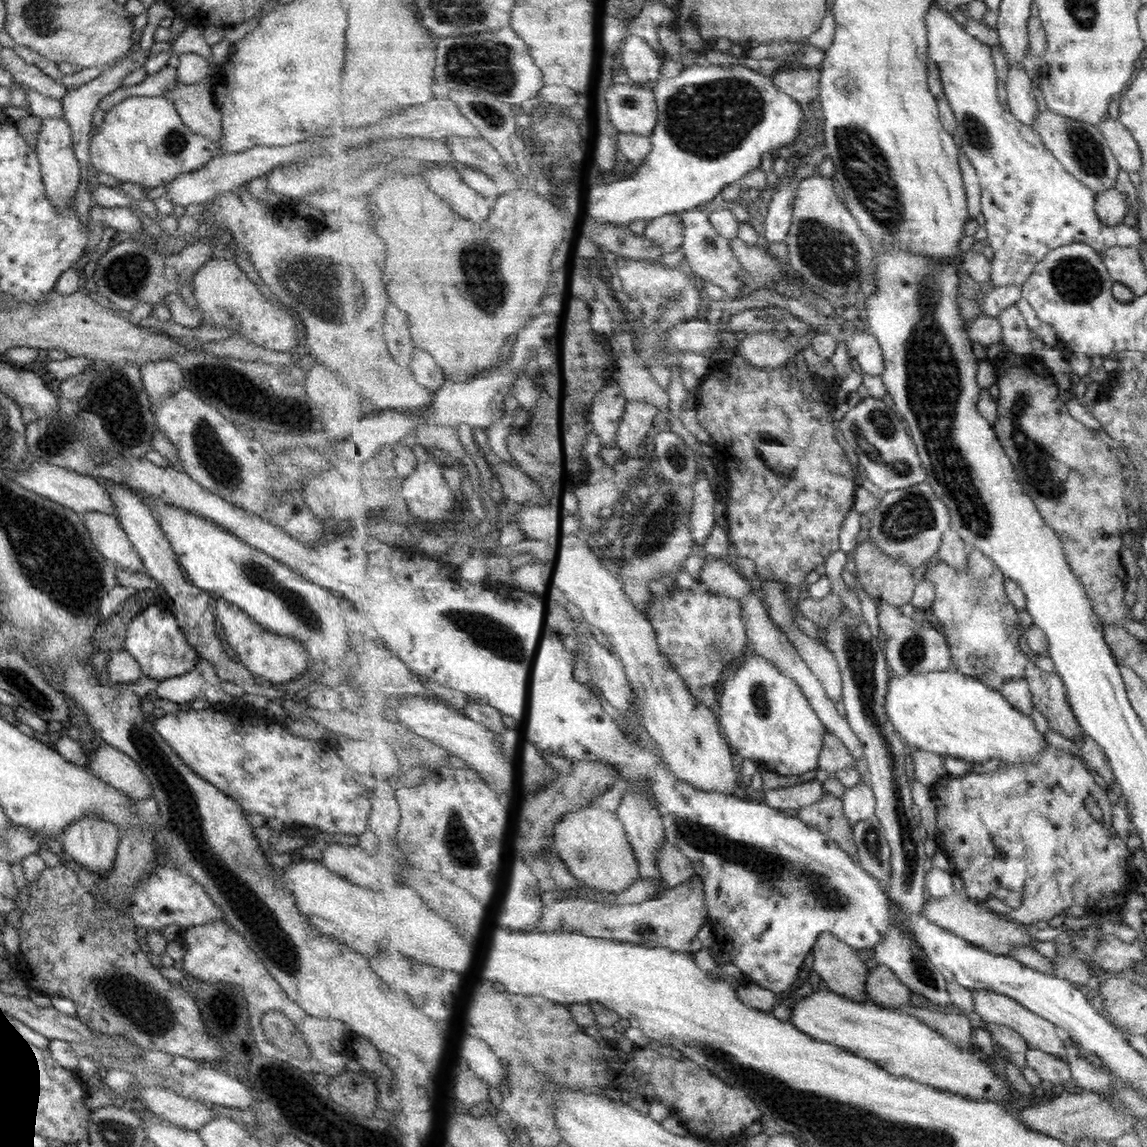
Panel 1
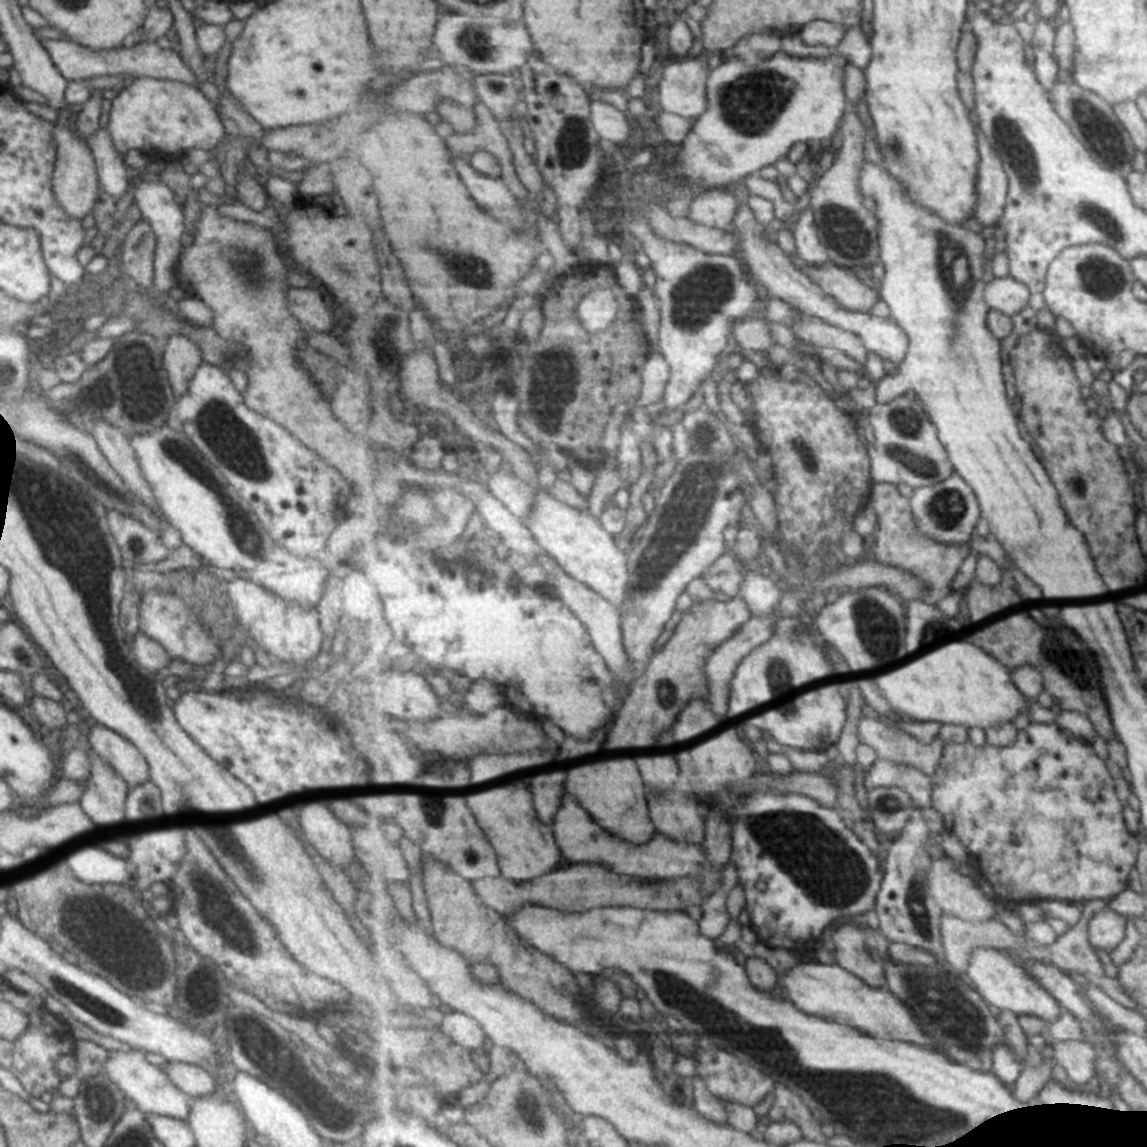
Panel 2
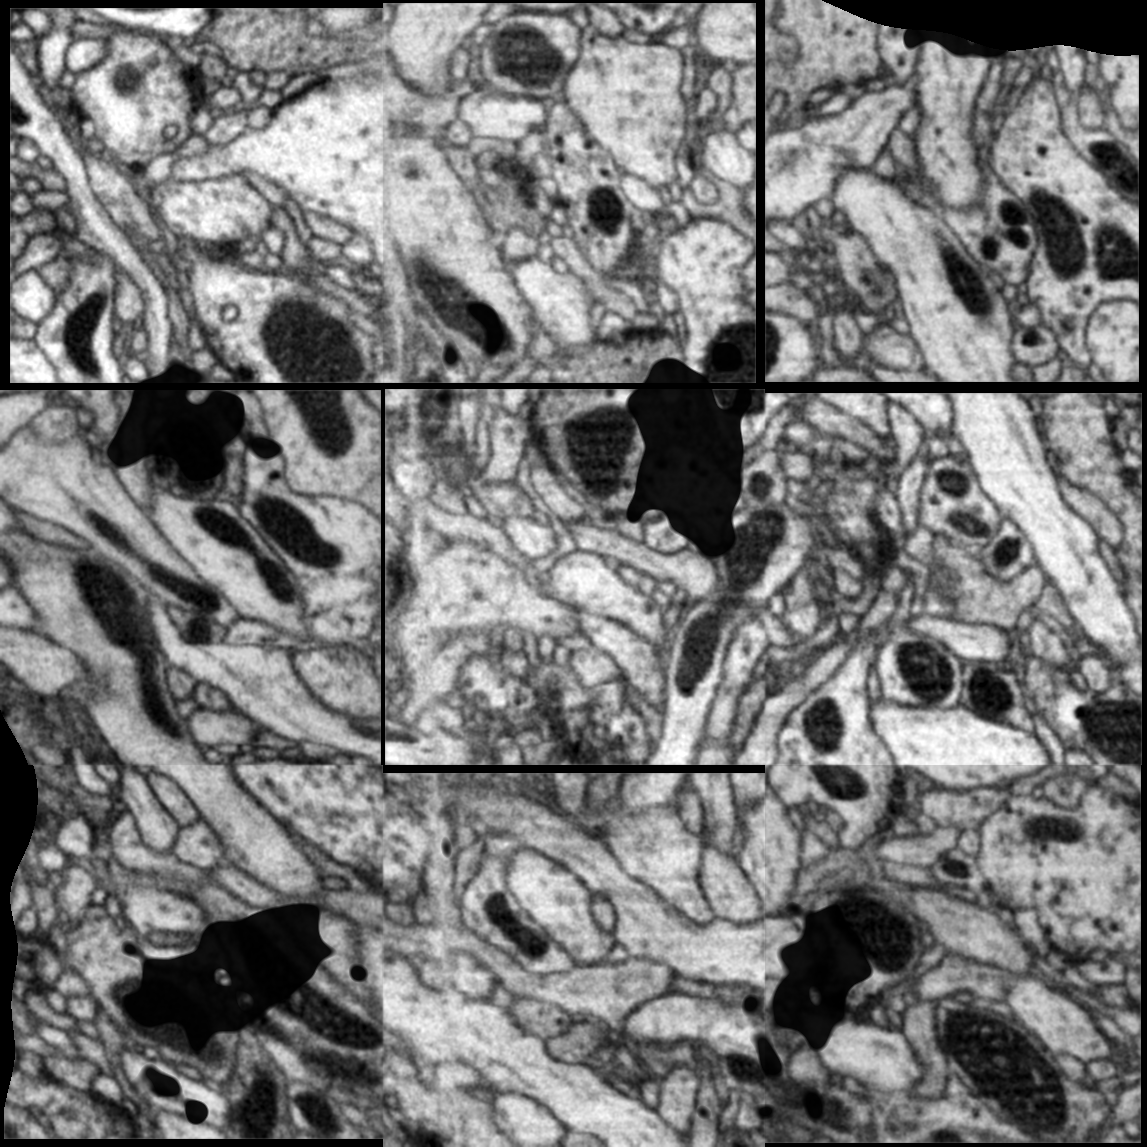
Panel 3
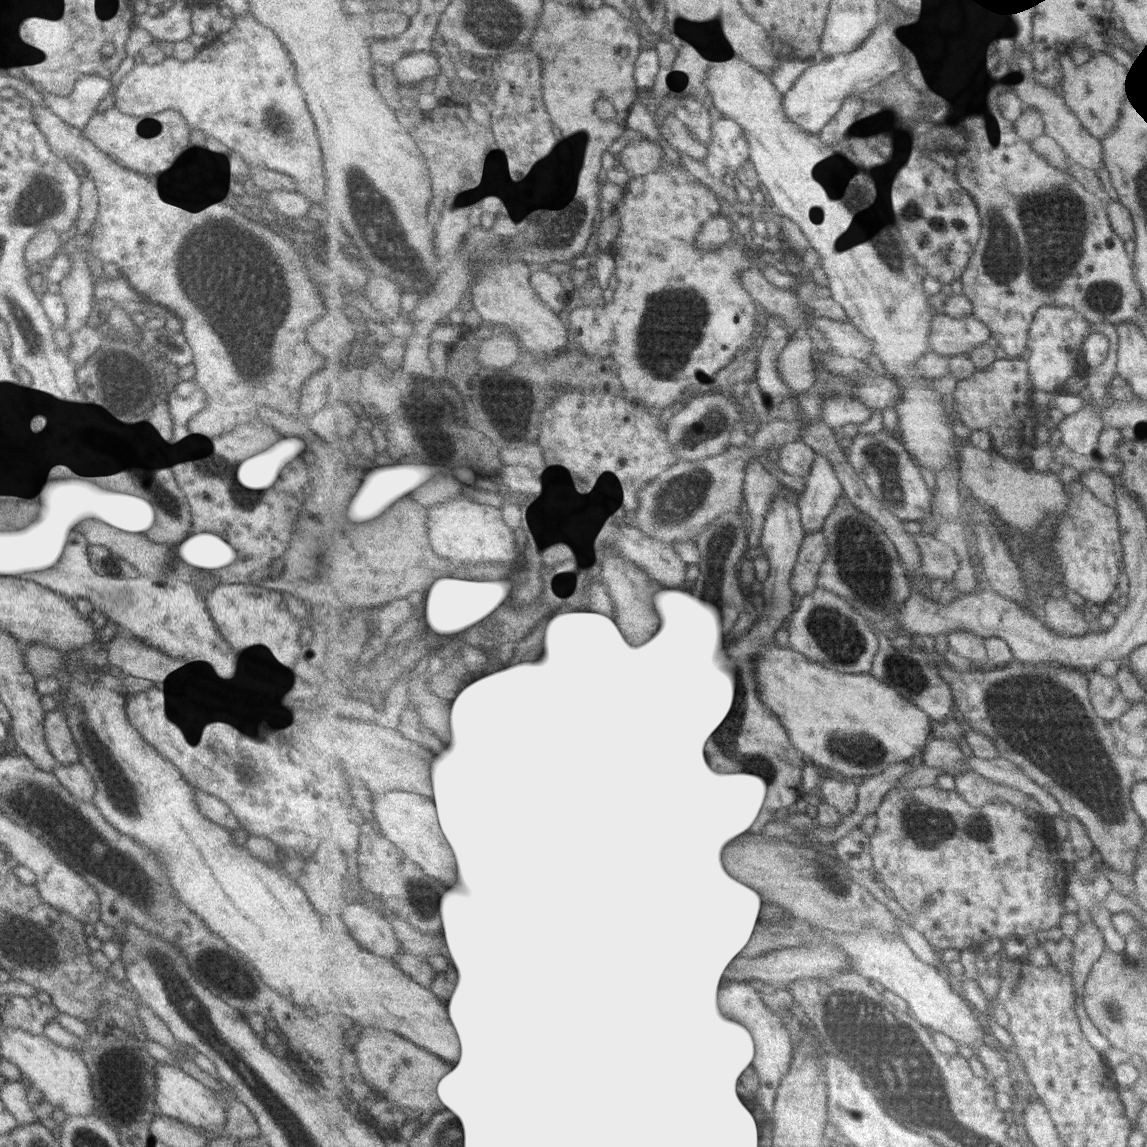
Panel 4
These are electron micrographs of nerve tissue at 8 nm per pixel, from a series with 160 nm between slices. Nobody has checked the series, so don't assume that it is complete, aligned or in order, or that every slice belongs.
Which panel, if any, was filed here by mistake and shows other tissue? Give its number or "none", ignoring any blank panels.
none

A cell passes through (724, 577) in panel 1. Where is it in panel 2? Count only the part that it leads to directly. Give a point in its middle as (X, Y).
(727, 575)

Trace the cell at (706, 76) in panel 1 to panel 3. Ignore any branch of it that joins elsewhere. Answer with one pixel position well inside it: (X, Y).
(798, 168)

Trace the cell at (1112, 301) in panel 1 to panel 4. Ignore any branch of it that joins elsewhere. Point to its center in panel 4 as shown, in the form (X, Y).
(1057, 337)

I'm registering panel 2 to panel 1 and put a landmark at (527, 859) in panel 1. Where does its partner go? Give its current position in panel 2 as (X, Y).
(559, 826)

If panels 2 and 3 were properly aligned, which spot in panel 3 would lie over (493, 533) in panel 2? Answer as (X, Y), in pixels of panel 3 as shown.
(550, 601)

